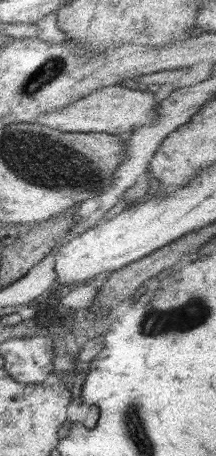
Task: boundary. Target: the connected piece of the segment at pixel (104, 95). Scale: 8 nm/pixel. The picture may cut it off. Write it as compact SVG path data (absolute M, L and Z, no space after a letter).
M130 84L113 85L103 89L97 89L90 95L79 99L64 108L47 112L36 117L34 123L59 130L60 132L79 133L106 133L119 135L121 133L132 133L137 128L151 123L156 118L156 103L153 93L139 91Z

